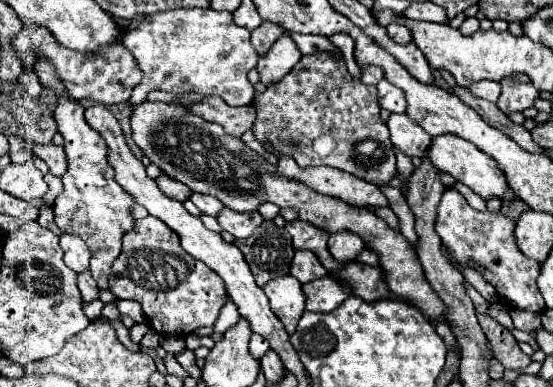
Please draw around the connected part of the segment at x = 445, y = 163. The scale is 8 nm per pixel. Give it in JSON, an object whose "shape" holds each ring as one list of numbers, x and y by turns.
{"shape":[[441,135,431,141,429,155,433,157,433,165,437,165,437,169,453,175,459,183,467,185,473,193,477,193,485,201,491,197,497,197,501,201,507,199,509,185,507,185,505,173,501,171,499,163,493,157,489,157,487,153,483,153,481,149,477,149,473,143,459,139,459,137,453,137,453,135]]}

